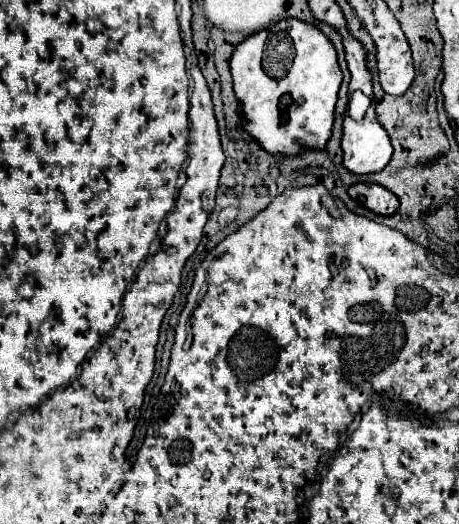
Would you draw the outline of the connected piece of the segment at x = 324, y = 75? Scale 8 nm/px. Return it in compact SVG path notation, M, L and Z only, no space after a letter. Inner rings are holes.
M284 19L246 37L230 59L234 91L244 111L246 131L272 155L296 155L304 147L326 147L332 135L334 107L342 71L334 43L312 23ZM290 93L292 105L280 107L280 97Z

